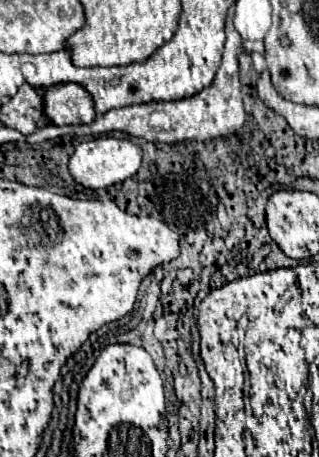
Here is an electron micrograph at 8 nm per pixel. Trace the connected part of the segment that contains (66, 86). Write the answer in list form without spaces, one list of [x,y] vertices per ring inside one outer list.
[[[75,82],[55,84],[43,96],[45,116],[57,124],[91,124],[95,120],[93,98],[85,86]]]

